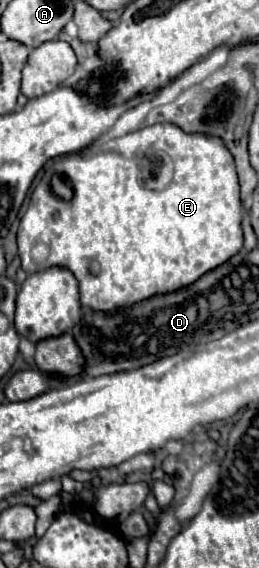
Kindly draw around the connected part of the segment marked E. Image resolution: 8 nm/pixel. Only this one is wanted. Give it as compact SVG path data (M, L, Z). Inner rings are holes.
M155 124L121 138L113 138L91 152L61 156L45 170L31 194L29 208L19 224L17 246L21 266L27 272L37 272L47 266L69 268L79 280L81 304L93 310L113 312L121 306L129 306L129 302L177 290L177 286L195 282L205 274L205 270L227 262L243 248L239 178L233 156L221 138L201 132L185 134L173 124ZM147 148L165 150L173 158L175 174L171 184L163 190L147 190L137 182L137 164ZM39 242L49 246L49 256L43 266L35 266L31 258L31 248Z

